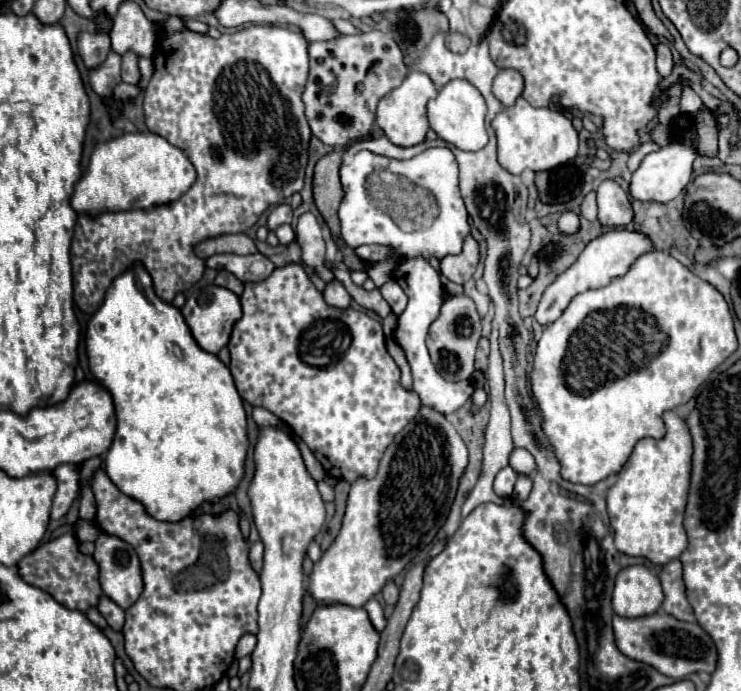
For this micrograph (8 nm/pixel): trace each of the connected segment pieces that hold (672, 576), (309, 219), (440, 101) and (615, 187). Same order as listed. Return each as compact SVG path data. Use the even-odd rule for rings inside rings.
M673 560L663 566L659 572L659 582L663 588L663 602L661 610L669 616L675 616L683 622L695 622L693 608L685 596L685 584L683 584L683 566L679 560Z
M311 212L301 214L295 232L297 232L297 242L301 246L301 262L305 266L311 266L325 282L331 282L333 272L331 268L325 266L325 242L321 226L317 224L315 216Z
M451 80L451 84L437 88L437 92L437 96L431 98L427 104L427 118L437 136L459 150L467 152L481 150L487 144L487 130L485 130L487 106L481 92L467 80Z
M603 180L597 188L597 220L603 228L625 228L635 220L629 196L615 180Z

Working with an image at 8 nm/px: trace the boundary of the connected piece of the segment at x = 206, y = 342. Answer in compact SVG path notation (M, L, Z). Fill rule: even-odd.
M209 284L209 286L203 286L203 288L195 288L187 296L187 302L181 308L181 312L185 316L185 322L191 328L193 338L197 340L197 344L205 352L211 352L211 354L217 354L223 346L227 346L229 336L231 336L231 330L233 330L233 324L243 316L239 296L233 294L231 290L221 288L221 286L215 286L215 284Z

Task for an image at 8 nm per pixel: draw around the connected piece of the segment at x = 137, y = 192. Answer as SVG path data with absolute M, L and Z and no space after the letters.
M127 132L103 142L91 154L83 178L75 184L71 206L77 212L119 212L167 204L185 194L197 180L197 170L187 154L153 132Z

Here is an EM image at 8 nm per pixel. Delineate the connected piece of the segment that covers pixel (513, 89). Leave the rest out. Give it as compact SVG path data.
M501 70L493 80L493 96L503 104L513 104L523 92L523 76L517 70Z

